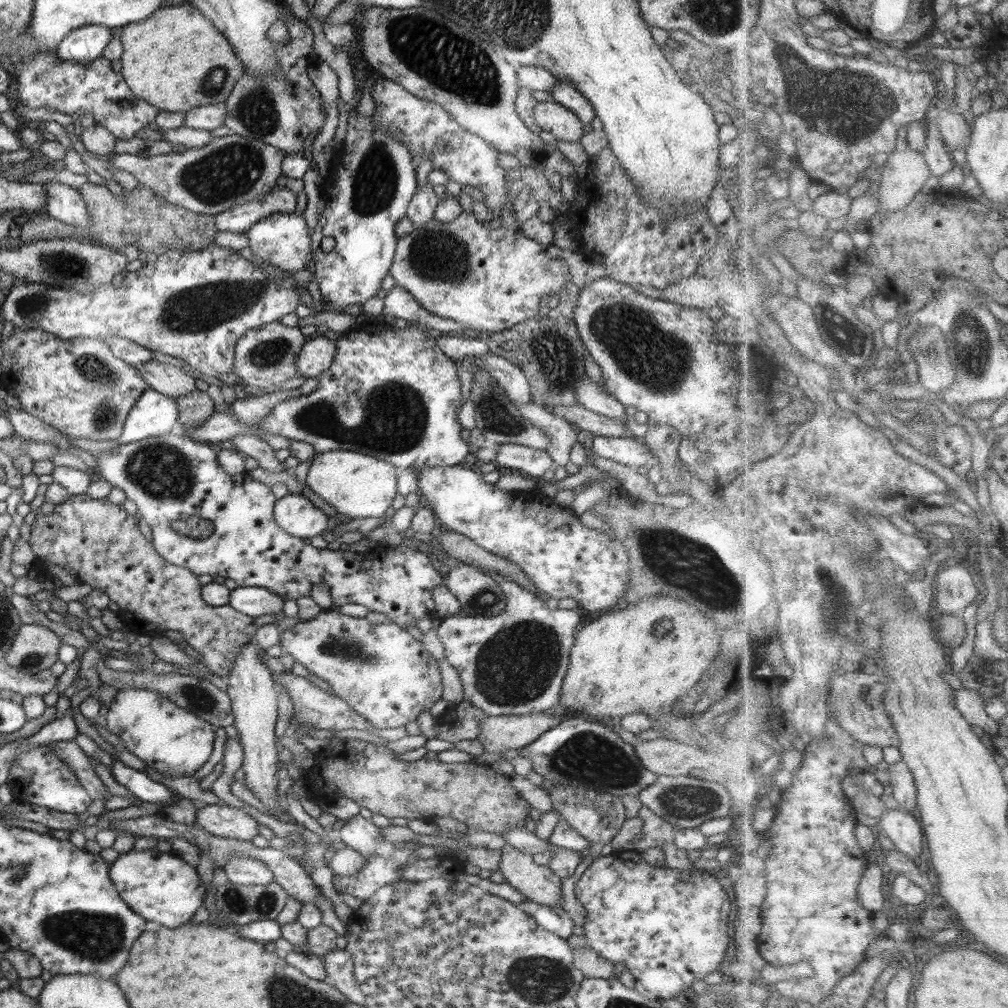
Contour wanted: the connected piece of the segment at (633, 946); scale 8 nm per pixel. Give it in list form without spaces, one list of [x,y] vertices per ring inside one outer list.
[[[615,851],[609,855],[600,855],[587,867],[582,877],[575,883],[575,895],[578,902],[586,908],[586,920],[584,921],[584,938],[586,944],[594,952],[609,960],[612,964],[624,964],[630,974],[635,978],[635,989],[648,1000],[670,1000],[674,996],[684,994],[693,982],[703,980],[710,972],[720,969],[721,963],[730,958],[730,945],[732,944],[731,920],[735,913],[734,898],[729,888],[728,873],[724,867],[700,865],[693,871],[677,871],[665,866],[650,866],[639,853],[633,851]]]

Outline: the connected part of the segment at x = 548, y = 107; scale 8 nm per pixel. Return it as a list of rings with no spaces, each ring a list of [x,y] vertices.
[[[551,98],[536,102],[533,118],[540,129],[551,132],[557,142],[579,143],[585,136],[580,119]]]

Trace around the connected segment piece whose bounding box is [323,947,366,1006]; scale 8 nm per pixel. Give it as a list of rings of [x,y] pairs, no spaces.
[[[336,947],[323,957],[325,973],[328,981],[348,997],[348,1000],[365,1006],[366,997],[359,989],[358,981],[353,973],[351,954],[342,948]]]

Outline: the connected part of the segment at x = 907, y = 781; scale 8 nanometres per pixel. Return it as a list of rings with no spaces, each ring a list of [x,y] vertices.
[[[902,760],[890,766],[894,796],[902,803],[902,810],[919,814],[919,786],[910,768],[910,765]]]

